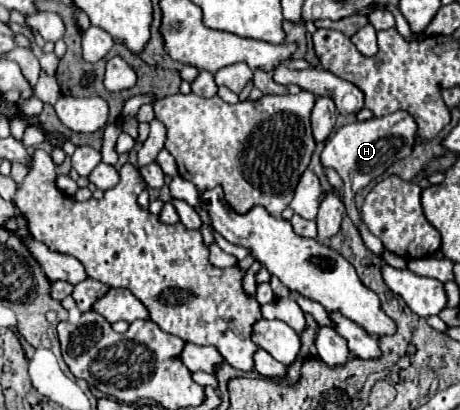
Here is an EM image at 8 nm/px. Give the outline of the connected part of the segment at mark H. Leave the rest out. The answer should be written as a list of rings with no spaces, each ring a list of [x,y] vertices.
[[[399,110],[399,112],[393,112],[393,114],[387,114],[387,116],[381,116],[381,118],[371,118],[371,120],[365,120],[365,122],[353,122],[353,124],[347,124],[347,126],[341,126],[327,142],[325,142],[325,148],[321,152],[321,164],[323,168],[333,168],[341,178],[343,178],[343,194],[345,194],[345,206],[347,206],[347,216],[353,220],[353,224],[357,224],[357,230],[365,242],[365,246],[375,252],[375,254],[381,254],[383,252],[383,244],[379,238],[375,238],[367,226],[361,222],[361,216],[359,216],[359,210],[353,206],[353,196],[357,190],[365,188],[367,184],[371,184],[373,180],[377,180],[381,174],[387,172],[387,168],[409,156],[411,150],[413,150],[413,138],[415,138],[415,130],[417,130],[417,124],[415,120]]]

